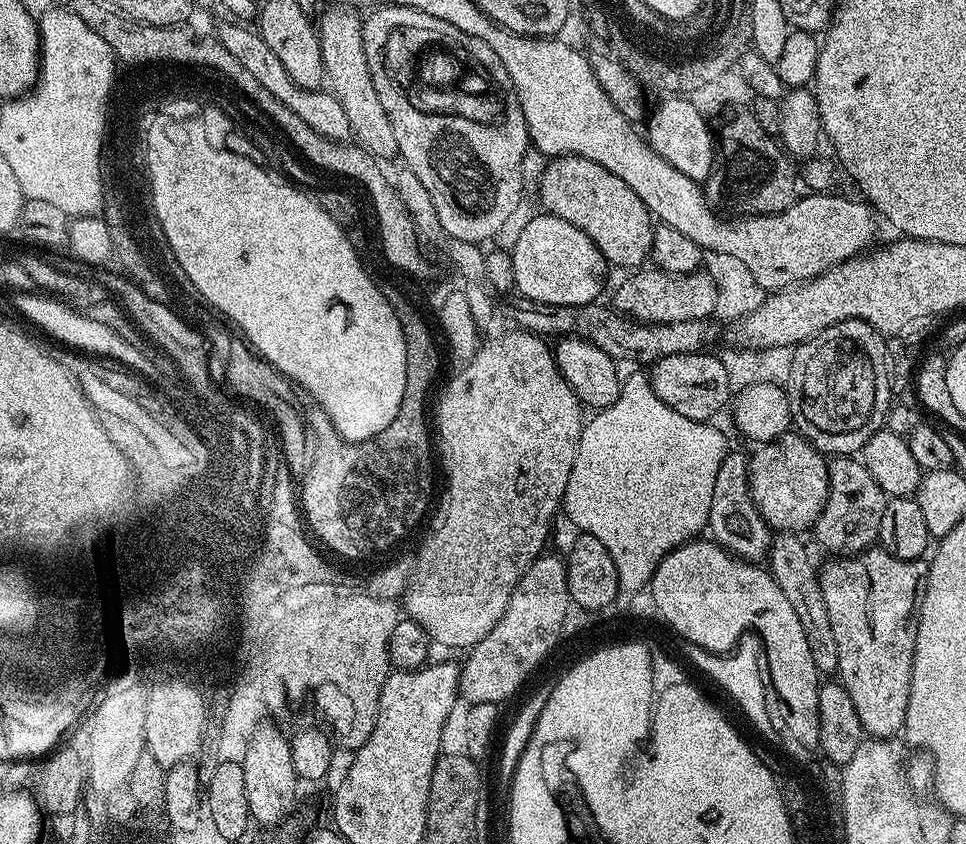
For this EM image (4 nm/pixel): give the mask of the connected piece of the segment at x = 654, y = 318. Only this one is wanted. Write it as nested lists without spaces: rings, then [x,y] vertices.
[[[652,266],[647,268],[629,273],[629,277],[619,284],[611,300],[615,310],[641,323],[658,324],[709,319],[714,314],[717,286],[706,271],[674,275]]]

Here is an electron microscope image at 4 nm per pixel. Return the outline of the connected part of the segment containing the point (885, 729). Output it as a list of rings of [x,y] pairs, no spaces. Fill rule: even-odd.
[[[880,546],[867,548],[857,556],[841,556],[829,561],[825,568],[819,569],[819,574],[822,602],[826,602],[826,614],[830,614],[834,643],[838,646],[838,679],[846,686],[854,710],[858,710],[858,718],[869,737],[899,737],[904,730],[906,706],[910,702],[910,674],[914,666],[920,601],[926,590],[929,561],[924,558],[903,560]]]

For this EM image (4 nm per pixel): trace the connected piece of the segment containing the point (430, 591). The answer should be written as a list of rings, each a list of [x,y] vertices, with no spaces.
[[[515,330],[500,336],[497,340],[485,343],[476,351],[476,357],[467,361],[464,368],[444,388],[440,401],[436,404],[436,420],[434,416],[434,432],[440,435],[438,440],[438,456],[444,459],[444,497],[438,503],[443,507],[439,519],[436,519],[436,536],[432,536],[432,544],[428,544],[428,552],[424,552],[424,572],[419,572],[418,582],[412,588],[411,605],[408,615],[416,620],[428,632],[429,637],[437,644],[445,644],[448,649],[471,650],[494,626],[498,626],[498,618],[506,614],[506,606],[510,602],[516,583],[526,574],[526,570],[545,551],[544,543],[552,532],[552,519],[561,511],[566,494],[566,482],[570,482],[570,470],[574,470],[574,458],[578,454],[580,435],[585,421],[580,420],[582,405],[575,390],[568,385],[566,378],[559,372],[555,354],[545,337],[527,330]]]

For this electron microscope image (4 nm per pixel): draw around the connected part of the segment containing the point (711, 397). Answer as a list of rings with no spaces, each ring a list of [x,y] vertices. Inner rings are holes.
[[[707,351],[691,352],[690,354],[670,354],[670,358],[657,360],[650,368],[650,379],[654,394],[666,402],[678,414],[685,418],[711,421],[724,408],[728,400],[728,392],[733,391],[730,378],[726,374],[726,366],[719,355],[708,356]]]

